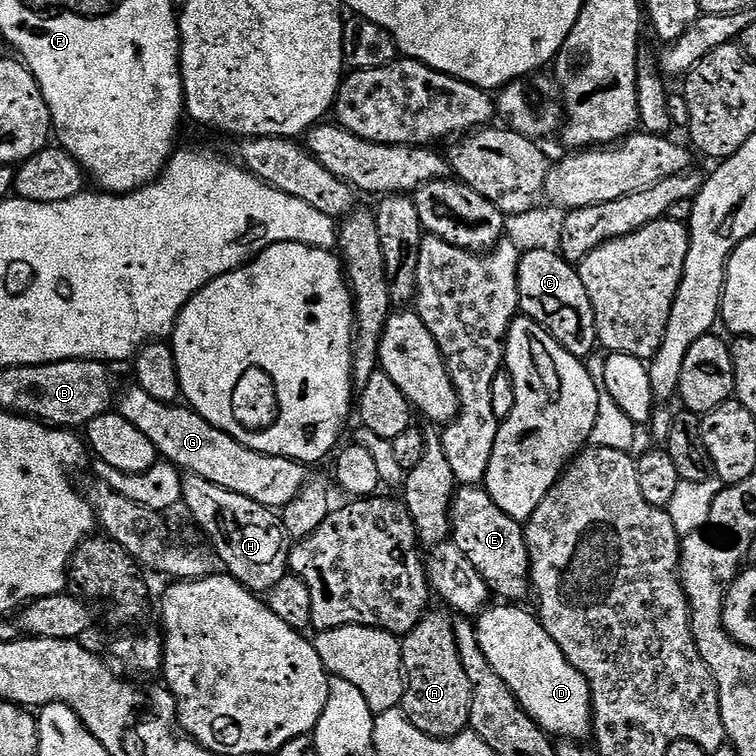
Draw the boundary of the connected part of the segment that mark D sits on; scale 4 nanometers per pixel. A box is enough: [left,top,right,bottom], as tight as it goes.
[474,602,592,741]

